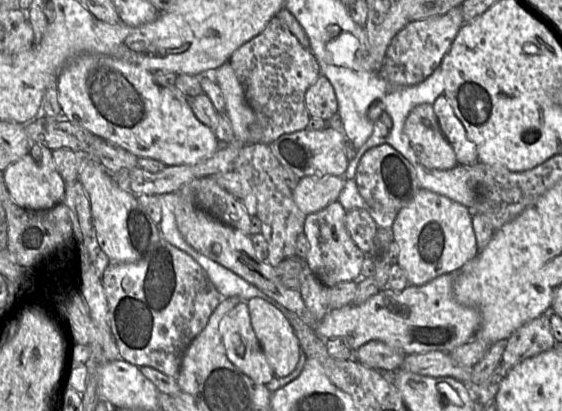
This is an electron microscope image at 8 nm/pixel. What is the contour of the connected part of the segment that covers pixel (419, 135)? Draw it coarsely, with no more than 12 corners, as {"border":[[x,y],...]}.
{"border":[[431,104],[404,123],[420,162],[448,170],[458,163]]}

